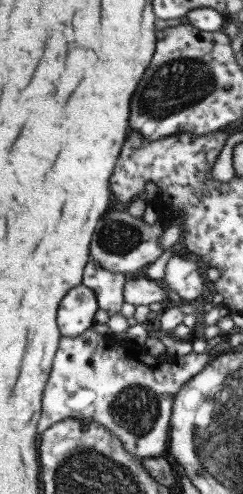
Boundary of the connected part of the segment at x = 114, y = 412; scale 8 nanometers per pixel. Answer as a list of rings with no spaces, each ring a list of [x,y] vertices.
[[[93,327],[76,338],[60,336],[43,391],[39,436],[63,419],[83,419],[107,428],[127,452],[139,459],[166,457],[175,395],[208,363],[206,352],[153,357],[144,347],[102,336]]]

